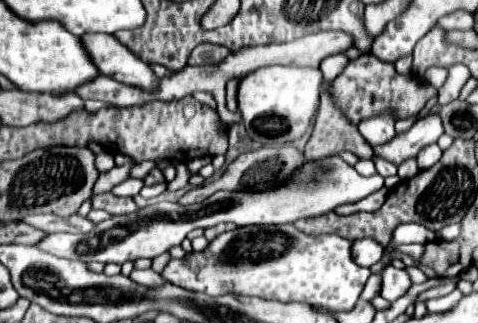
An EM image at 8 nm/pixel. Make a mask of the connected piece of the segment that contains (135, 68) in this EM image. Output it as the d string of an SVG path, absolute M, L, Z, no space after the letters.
M98 33L82 35L80 39L86 43L86 51L90 51L90 59L94 59L94 65L102 75L110 75L120 83L148 91L154 91L158 87L158 77L152 73L150 65L140 61L114 35Z

